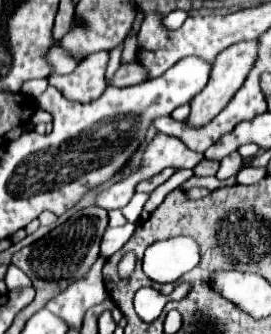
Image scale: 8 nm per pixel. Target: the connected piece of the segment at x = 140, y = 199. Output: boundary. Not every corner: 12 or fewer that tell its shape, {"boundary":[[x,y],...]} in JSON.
{"boundary":[[135,194],[121,208],[127,222],[139,222],[139,214],[149,194]]}

